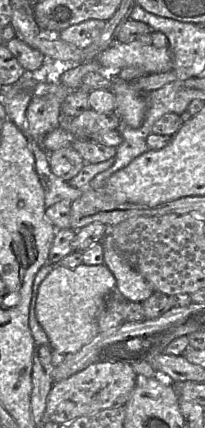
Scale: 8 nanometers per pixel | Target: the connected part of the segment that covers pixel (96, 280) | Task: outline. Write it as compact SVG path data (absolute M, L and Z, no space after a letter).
M105 264L66 268L57 265L41 282L36 299L36 318L48 336L52 350L76 353L98 334L98 317L107 299L116 292L116 280Z

